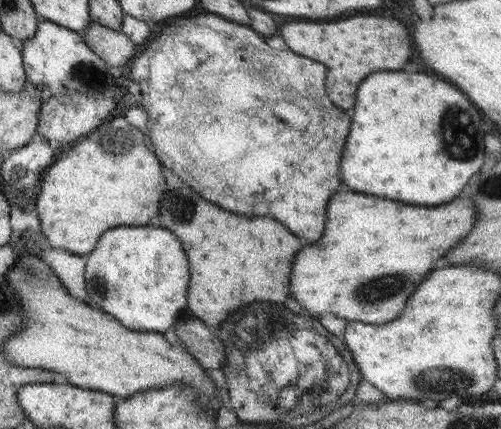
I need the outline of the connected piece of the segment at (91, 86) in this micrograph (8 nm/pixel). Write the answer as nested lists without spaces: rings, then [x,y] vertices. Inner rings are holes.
[[[39,18],[35,35],[19,44],[27,81],[31,81],[37,92],[49,88],[51,96],[61,96],[70,91],[87,95],[109,90],[107,84],[113,80],[109,76],[109,66],[83,42],[80,33]]]

